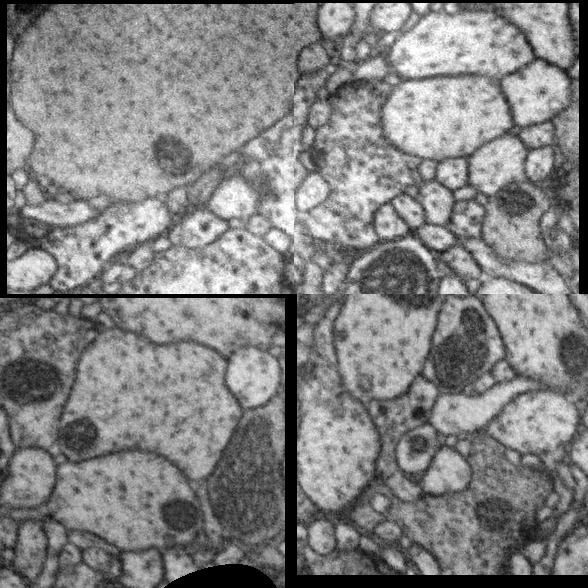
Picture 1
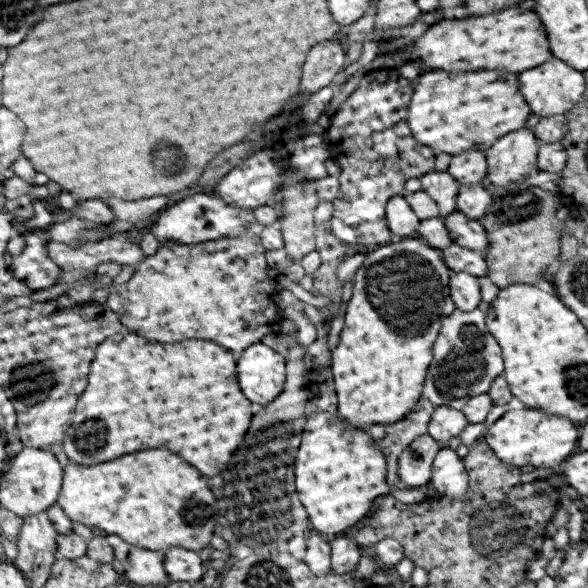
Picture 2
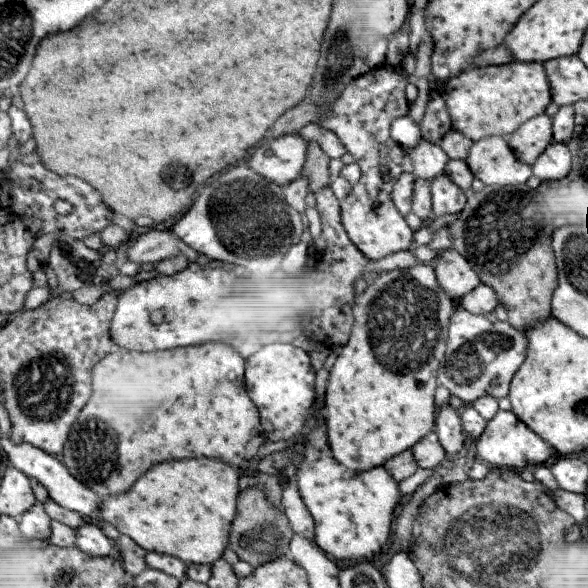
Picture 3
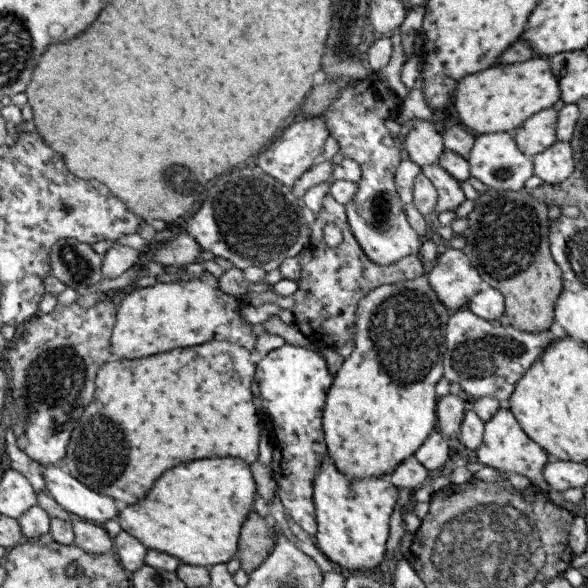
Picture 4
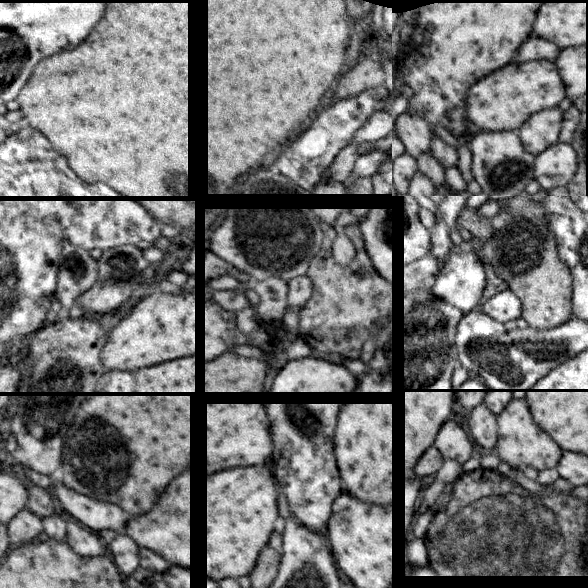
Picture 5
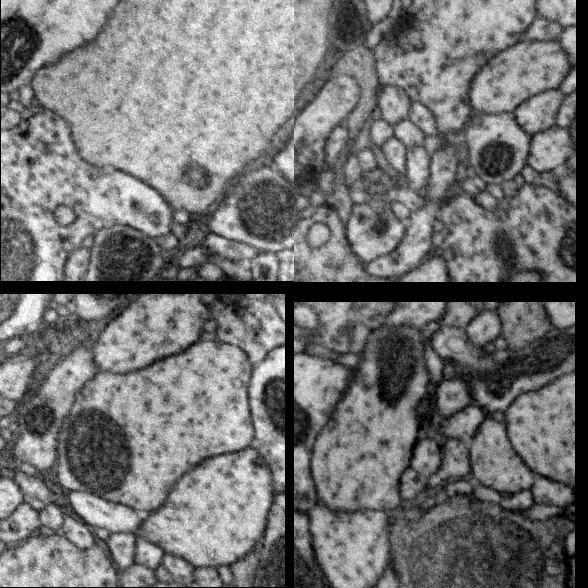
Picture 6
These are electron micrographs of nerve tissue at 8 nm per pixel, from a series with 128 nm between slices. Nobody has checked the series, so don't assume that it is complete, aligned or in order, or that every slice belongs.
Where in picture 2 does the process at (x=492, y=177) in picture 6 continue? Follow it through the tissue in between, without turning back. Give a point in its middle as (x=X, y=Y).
(x=472, y=168)

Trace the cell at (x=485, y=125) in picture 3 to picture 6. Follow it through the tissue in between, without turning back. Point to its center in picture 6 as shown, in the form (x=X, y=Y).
(x=534, y=67)

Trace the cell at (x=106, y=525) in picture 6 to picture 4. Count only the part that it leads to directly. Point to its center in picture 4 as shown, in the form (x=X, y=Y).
(x=76, y=497)

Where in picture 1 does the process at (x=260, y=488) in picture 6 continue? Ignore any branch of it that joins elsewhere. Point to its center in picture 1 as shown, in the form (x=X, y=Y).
(x=138, y=501)

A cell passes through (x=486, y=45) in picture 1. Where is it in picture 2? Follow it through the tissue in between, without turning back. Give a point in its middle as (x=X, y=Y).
(x=515, y=41)

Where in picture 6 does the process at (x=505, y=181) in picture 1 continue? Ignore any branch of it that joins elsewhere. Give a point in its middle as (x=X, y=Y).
(x=539, y=114)

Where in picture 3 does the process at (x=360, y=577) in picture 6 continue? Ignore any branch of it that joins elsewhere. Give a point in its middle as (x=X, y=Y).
(x=354, y=512)

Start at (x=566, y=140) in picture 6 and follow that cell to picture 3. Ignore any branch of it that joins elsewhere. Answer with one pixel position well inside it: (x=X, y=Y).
(x=555, y=163)

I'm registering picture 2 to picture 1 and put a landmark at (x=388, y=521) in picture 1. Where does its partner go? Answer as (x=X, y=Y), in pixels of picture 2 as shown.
(x=386, y=534)

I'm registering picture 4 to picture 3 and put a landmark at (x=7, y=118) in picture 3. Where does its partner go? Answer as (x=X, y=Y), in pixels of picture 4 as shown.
(x=7, y=118)

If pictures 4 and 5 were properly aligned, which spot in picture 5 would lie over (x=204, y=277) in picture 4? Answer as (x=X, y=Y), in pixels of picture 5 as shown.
(x=213, y=289)

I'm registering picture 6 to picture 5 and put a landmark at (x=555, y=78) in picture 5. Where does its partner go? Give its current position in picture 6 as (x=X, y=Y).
(x=546, y=63)

